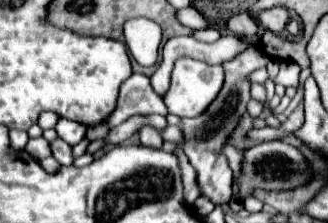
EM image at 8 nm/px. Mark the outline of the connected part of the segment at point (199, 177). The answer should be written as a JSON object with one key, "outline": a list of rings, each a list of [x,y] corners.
{"outline":[[[250,47],[238,57],[222,63],[224,73],[226,73],[226,85],[224,91],[216,97],[214,105],[202,113],[202,117],[196,119],[182,119],[182,131],[184,131],[184,153],[190,159],[190,165],[196,171],[196,181],[200,187],[200,193],[208,197],[214,205],[226,205],[232,197],[232,169],[228,167],[226,157],[220,153],[228,133],[236,127],[240,115],[246,111],[246,103],[250,101],[250,83],[248,75],[254,69],[266,67],[268,59],[266,53],[262,53],[260,47]]]}

